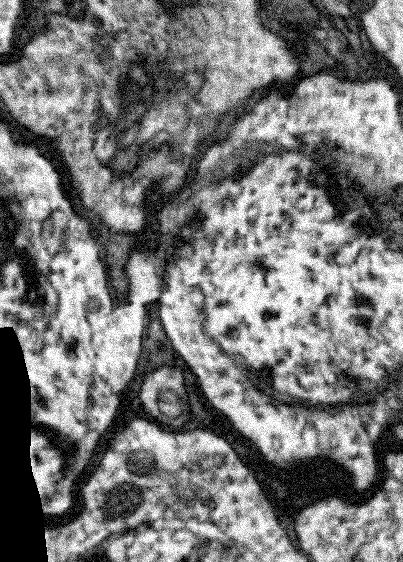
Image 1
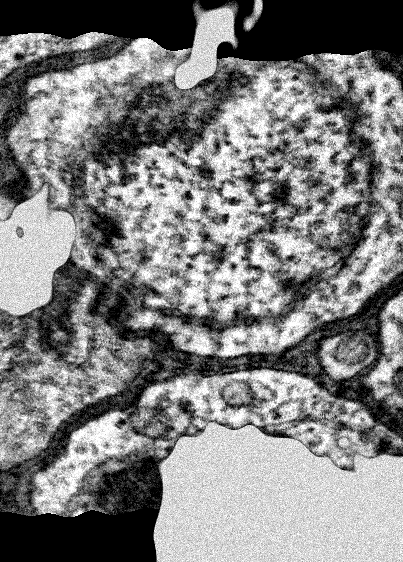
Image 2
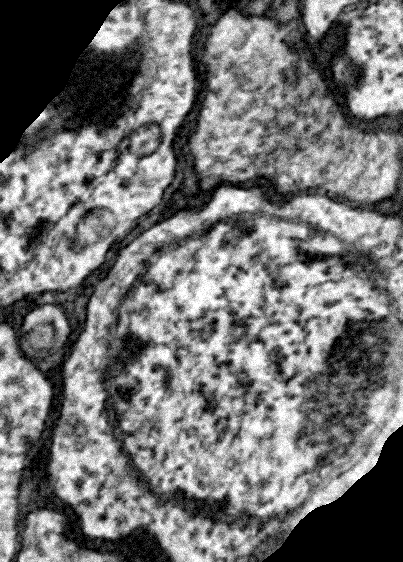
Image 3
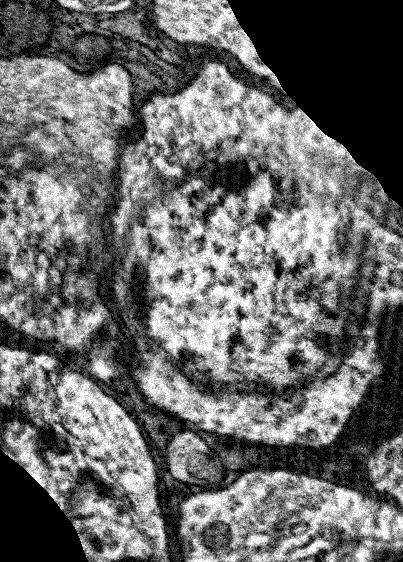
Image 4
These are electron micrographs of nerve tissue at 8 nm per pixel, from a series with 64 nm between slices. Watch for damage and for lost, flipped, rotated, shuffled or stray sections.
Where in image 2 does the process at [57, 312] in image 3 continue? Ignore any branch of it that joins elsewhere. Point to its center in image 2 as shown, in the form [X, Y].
[333, 356]

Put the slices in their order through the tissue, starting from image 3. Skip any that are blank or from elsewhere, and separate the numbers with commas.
3, 2, 1, 4

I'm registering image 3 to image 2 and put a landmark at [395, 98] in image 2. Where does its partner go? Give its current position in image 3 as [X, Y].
[187, 547]

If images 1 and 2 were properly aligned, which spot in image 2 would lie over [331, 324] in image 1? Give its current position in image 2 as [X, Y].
[280, 186]

